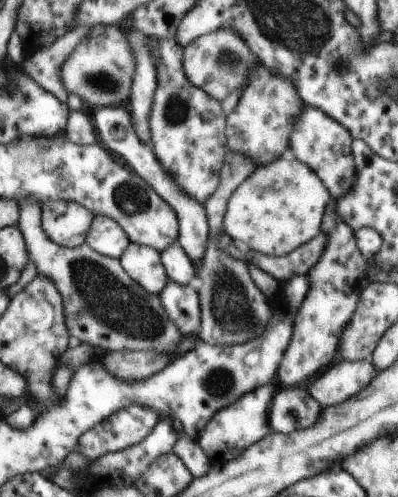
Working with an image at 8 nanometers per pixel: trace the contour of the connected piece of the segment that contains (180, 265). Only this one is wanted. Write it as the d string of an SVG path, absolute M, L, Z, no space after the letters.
M178 241L170 244L164 252L161 252L161 256L164 270L174 284L186 286L196 276L195 266Z

